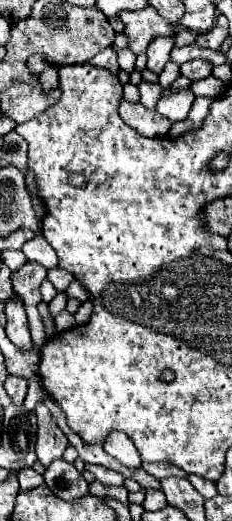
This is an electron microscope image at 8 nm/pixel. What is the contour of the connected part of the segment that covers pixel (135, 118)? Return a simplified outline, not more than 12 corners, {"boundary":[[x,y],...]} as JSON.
{"boundary":[[121,101],[119,115],[143,137],[163,137],[169,119]]}

